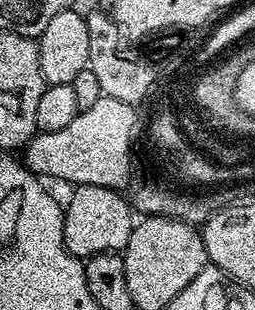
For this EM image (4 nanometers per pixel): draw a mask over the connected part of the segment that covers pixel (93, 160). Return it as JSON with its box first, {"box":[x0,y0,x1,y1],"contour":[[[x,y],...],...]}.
{"box":[23,97,134,187],"contour":[[[100,97],[90,108],[80,111],[66,128],[58,128],[58,132],[37,133],[36,137],[23,147],[23,165],[27,166],[33,174],[45,176],[49,174],[60,182],[72,182],[77,186],[111,186],[119,187],[119,182],[128,178],[128,173],[134,170],[134,145],[132,146],[132,122],[134,115],[131,106],[124,104],[122,100]]]}

